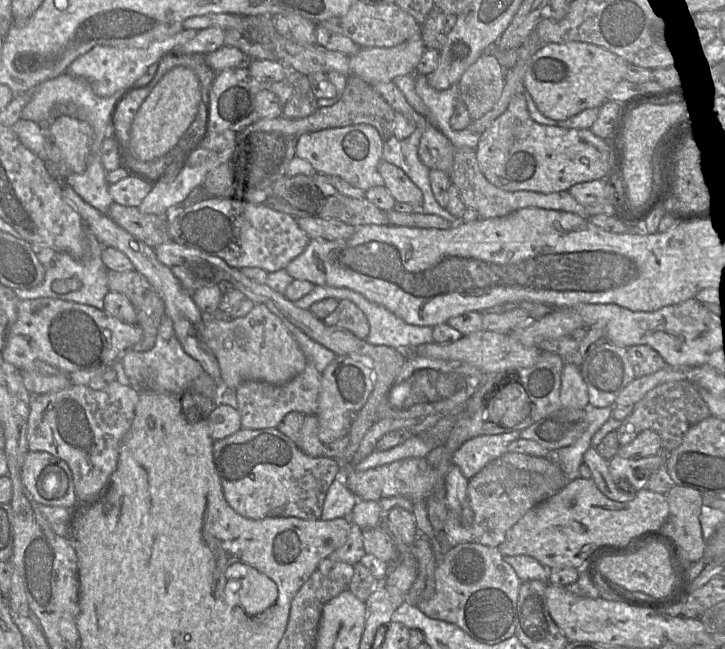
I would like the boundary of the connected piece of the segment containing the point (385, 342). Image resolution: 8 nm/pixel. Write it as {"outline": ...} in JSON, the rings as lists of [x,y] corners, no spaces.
{"outline":[[[315,286],[312,292],[293,303],[300,309],[310,311],[310,308],[313,305],[327,298],[350,300],[364,312],[370,323],[370,334],[367,338],[367,342],[374,346],[388,346],[407,352],[409,350],[415,349],[422,344],[433,343],[432,327],[408,324],[402,318],[395,315],[384,306],[371,302],[362,294],[348,288]]]}

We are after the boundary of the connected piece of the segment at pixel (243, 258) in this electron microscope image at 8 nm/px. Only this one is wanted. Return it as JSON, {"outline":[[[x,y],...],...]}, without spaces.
{"outline":[[[208,197],[194,203],[187,203],[170,212],[166,211],[165,215],[173,242],[218,257],[237,269],[260,268],[269,274],[286,269],[287,265],[305,250],[311,240],[301,230],[295,217],[244,200]]]}

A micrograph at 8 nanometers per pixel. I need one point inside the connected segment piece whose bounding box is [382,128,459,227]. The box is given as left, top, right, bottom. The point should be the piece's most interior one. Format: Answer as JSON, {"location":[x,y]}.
{"location":[403,153]}

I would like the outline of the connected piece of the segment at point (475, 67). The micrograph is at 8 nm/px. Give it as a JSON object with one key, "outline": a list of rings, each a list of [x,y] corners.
{"outline":[[[484,53],[463,73],[458,82],[460,95],[472,120],[479,119],[498,101],[505,71],[493,54]]]}

